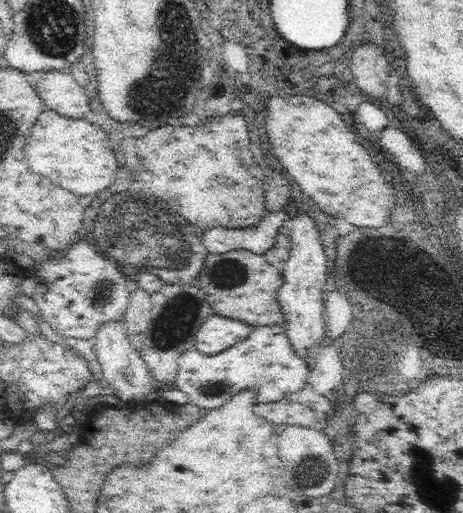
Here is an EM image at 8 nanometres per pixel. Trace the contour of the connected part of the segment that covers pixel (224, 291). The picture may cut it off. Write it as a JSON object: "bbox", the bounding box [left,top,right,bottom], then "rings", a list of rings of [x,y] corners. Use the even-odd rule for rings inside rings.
{"bbox":[193,249,285,326],"rings":[[[235,249],[223,254],[209,253],[193,283],[205,292],[213,313],[233,317],[249,326],[272,326],[285,322],[285,315],[277,302],[277,289],[283,281],[285,278],[281,271],[265,261],[261,254]]]}

